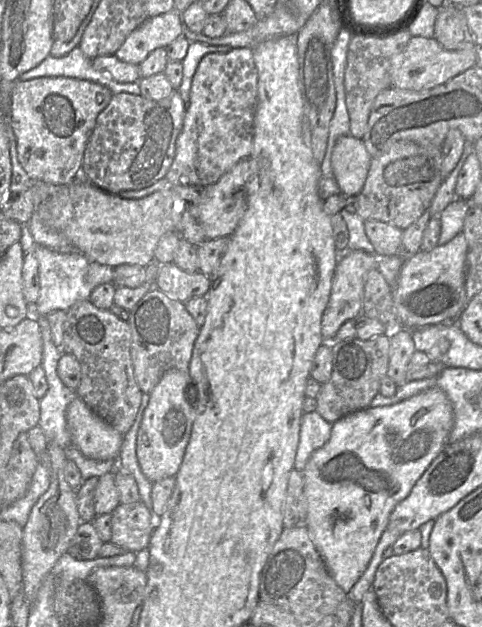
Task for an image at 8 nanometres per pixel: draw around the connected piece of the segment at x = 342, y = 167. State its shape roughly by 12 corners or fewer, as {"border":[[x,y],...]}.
{"border":[[362,139],[336,140],[331,166],[341,193],[360,193],[371,156]]}

